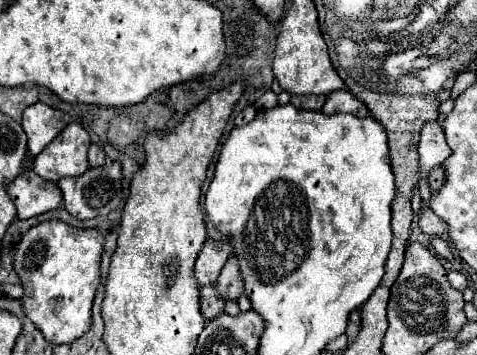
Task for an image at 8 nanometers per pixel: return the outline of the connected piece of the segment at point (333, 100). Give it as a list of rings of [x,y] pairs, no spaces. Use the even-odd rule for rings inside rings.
[[[345,88],[343,90],[337,90],[337,92],[331,92],[327,96],[327,102],[323,106],[323,112],[327,116],[337,114],[337,112],[347,112],[347,114],[353,114],[353,116],[359,116],[359,118],[369,116],[367,106],[361,100],[357,100],[351,92],[347,92]]]

